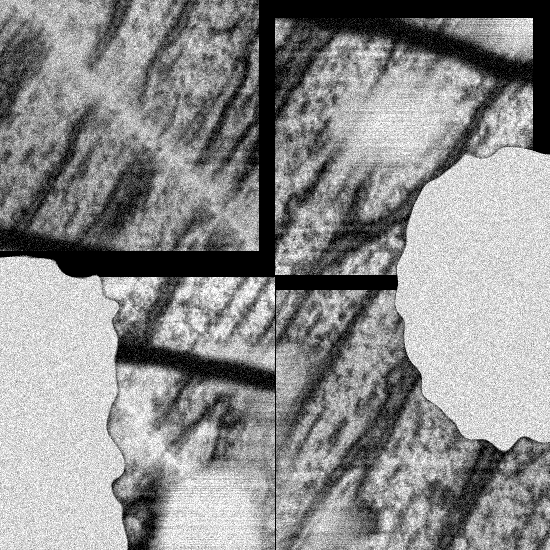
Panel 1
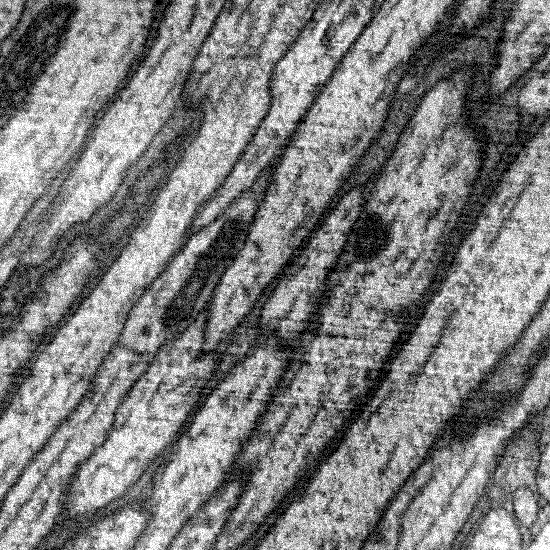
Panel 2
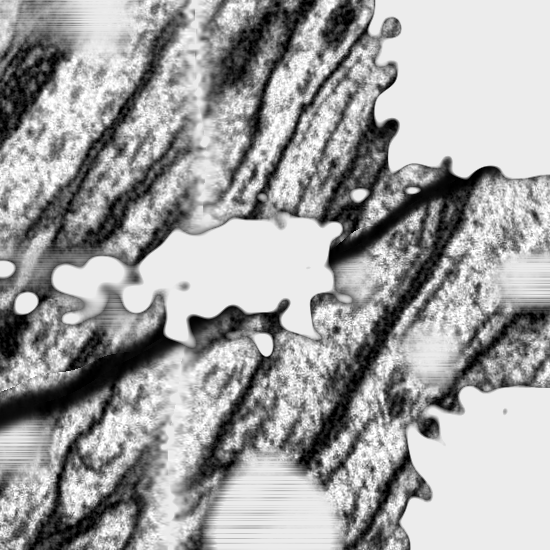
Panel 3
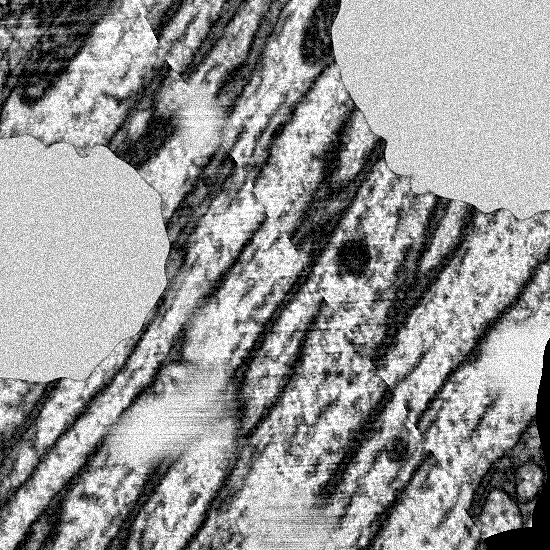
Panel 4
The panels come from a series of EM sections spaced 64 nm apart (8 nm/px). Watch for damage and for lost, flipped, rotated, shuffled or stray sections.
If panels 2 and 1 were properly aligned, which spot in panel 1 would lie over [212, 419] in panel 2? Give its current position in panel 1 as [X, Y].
[483, 140]

